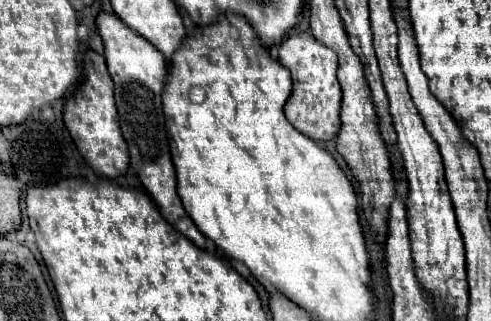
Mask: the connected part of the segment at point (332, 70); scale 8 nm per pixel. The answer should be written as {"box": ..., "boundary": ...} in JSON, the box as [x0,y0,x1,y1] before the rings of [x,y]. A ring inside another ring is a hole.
{"box":[278,33,342,141],"boundary":[[[310,33],[286,37],[278,47],[278,61],[292,73],[292,95],[284,107],[286,119],[314,141],[332,141],[340,131],[342,87],[338,83],[338,55],[318,43]]]}

